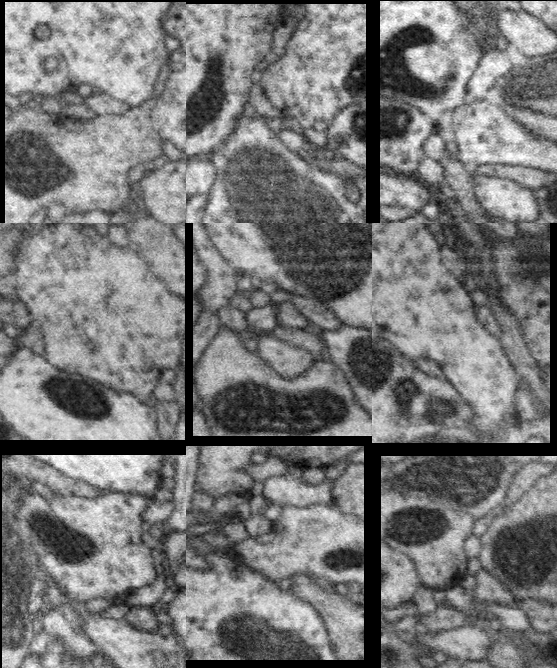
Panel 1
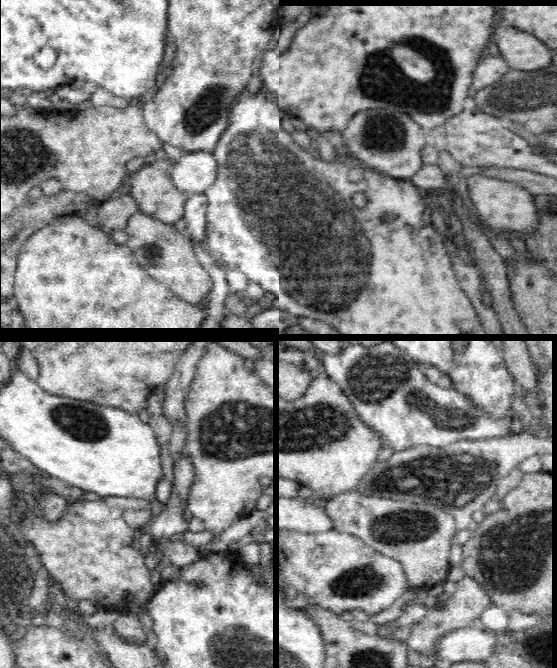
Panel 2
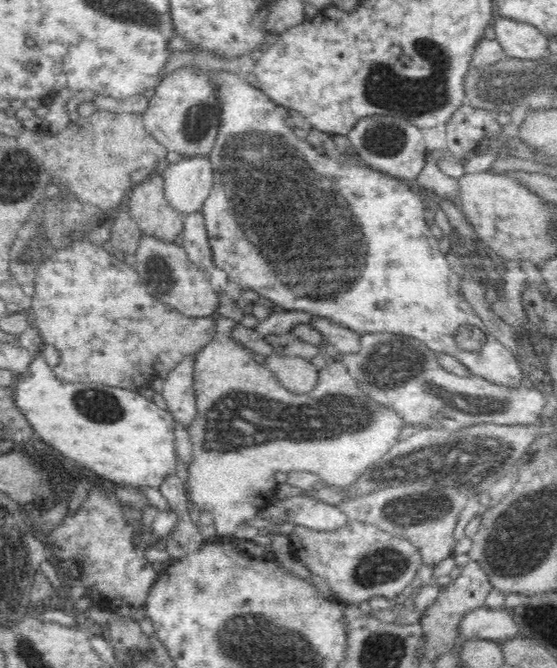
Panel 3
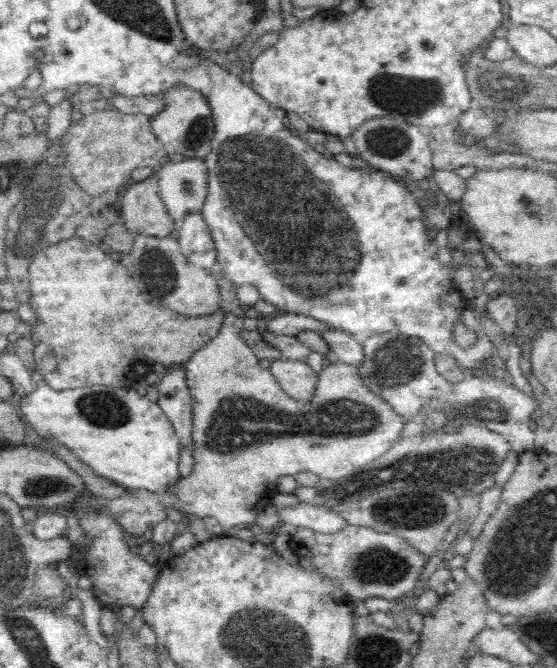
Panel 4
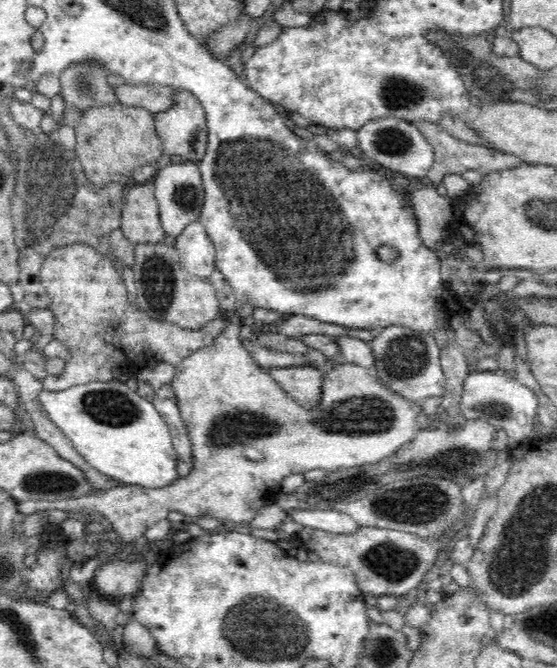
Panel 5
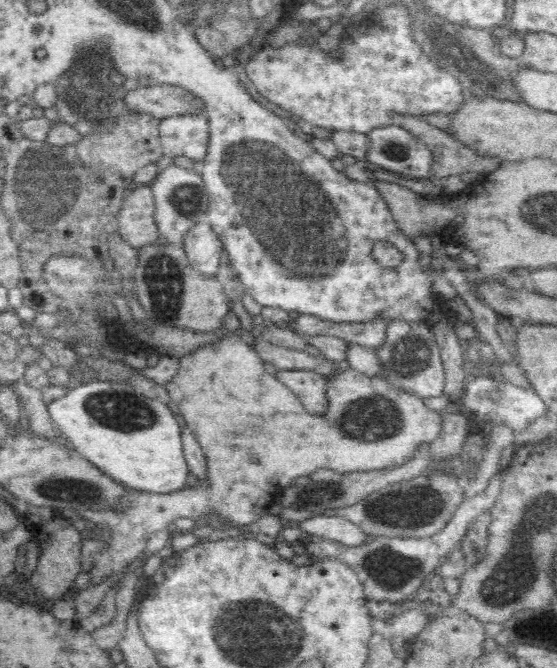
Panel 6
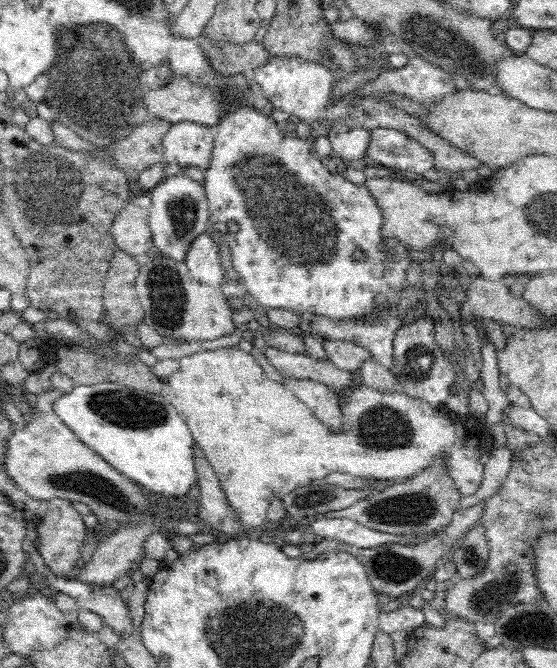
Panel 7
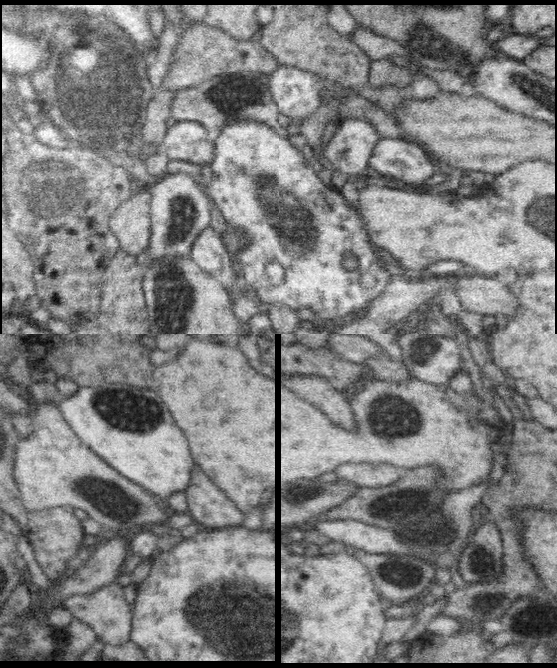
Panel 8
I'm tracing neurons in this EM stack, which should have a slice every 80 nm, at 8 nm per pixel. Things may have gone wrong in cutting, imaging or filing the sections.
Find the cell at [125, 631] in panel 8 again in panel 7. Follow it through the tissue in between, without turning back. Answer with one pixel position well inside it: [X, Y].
[108, 604]

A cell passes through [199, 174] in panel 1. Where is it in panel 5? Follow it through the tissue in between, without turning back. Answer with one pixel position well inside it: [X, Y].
[180, 195]

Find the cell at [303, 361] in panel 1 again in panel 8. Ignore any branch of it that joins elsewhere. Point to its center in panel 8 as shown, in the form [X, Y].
[317, 391]

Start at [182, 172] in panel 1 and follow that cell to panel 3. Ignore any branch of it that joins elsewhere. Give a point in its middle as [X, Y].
[148, 208]

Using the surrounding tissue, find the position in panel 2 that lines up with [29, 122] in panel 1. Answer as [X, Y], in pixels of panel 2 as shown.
[24, 114]

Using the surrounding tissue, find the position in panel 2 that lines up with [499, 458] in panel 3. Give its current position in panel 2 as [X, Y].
[483, 478]

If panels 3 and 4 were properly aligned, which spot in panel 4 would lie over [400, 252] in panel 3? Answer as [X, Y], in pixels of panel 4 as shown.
[400, 254]

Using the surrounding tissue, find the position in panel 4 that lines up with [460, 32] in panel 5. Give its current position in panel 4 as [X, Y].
[461, 35]

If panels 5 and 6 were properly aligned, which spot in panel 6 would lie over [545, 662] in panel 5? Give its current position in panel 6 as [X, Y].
[539, 667]

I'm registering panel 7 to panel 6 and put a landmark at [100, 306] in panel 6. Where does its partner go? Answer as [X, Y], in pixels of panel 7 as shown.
[100, 308]

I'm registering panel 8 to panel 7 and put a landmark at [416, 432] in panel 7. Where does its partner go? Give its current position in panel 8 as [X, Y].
[418, 417]

